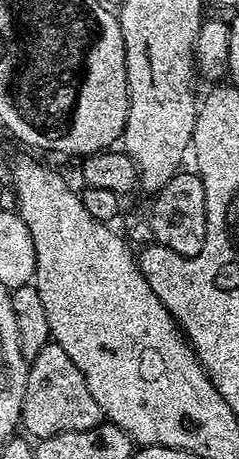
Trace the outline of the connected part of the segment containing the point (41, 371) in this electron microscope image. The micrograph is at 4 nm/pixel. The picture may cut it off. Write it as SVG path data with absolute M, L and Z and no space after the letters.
M47 342L42 352L28 362L20 421L23 429L28 429L27 433L36 440L57 437L62 433L86 433L105 421L98 400L90 396L90 388L86 388L86 380L82 372L78 372L78 364L62 352L57 342Z

